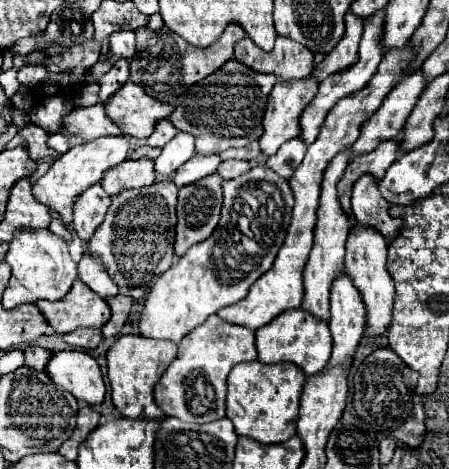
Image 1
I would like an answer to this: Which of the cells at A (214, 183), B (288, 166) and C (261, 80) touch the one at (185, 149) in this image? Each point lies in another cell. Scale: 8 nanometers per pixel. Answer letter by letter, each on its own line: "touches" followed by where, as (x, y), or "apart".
A: apart
B: apart
C: touches (192, 136)

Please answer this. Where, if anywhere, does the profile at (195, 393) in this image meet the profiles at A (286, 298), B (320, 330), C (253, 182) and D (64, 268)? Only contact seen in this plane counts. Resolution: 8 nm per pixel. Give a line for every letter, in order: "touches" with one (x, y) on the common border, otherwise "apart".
A: touches (234, 323)
B: touches (255, 345)
C: touches (197, 326)
D: apart

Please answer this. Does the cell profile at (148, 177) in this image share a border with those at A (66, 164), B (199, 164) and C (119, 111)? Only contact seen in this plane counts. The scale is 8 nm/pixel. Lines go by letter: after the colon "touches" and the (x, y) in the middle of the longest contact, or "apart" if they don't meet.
A: touches (112, 167)
B: apart
C: apart

